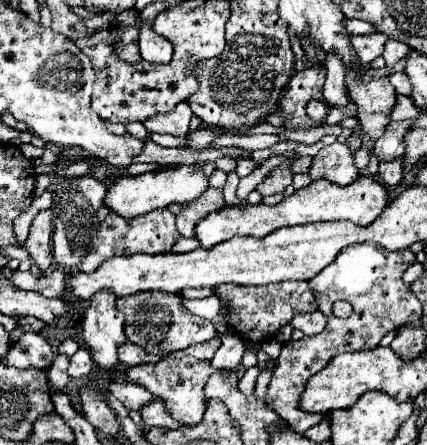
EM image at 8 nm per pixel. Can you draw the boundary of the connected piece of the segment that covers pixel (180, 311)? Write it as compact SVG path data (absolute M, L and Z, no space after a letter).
M138 292L138 294L132 294L132 296L124 296L118 300L118 308L124 310L124 316L126 316L126 336L130 342L138 344L140 348L144 348L148 354L154 354L154 356L164 356L168 352L174 352L174 350L182 350L182 348L188 348L188 346L194 346L194 344L200 344L200 342L206 342L210 338L216 336L216 326L212 322L208 324L198 324L192 320L192 314L186 310L184 306L184 296L180 294L168 294L168 292Z

